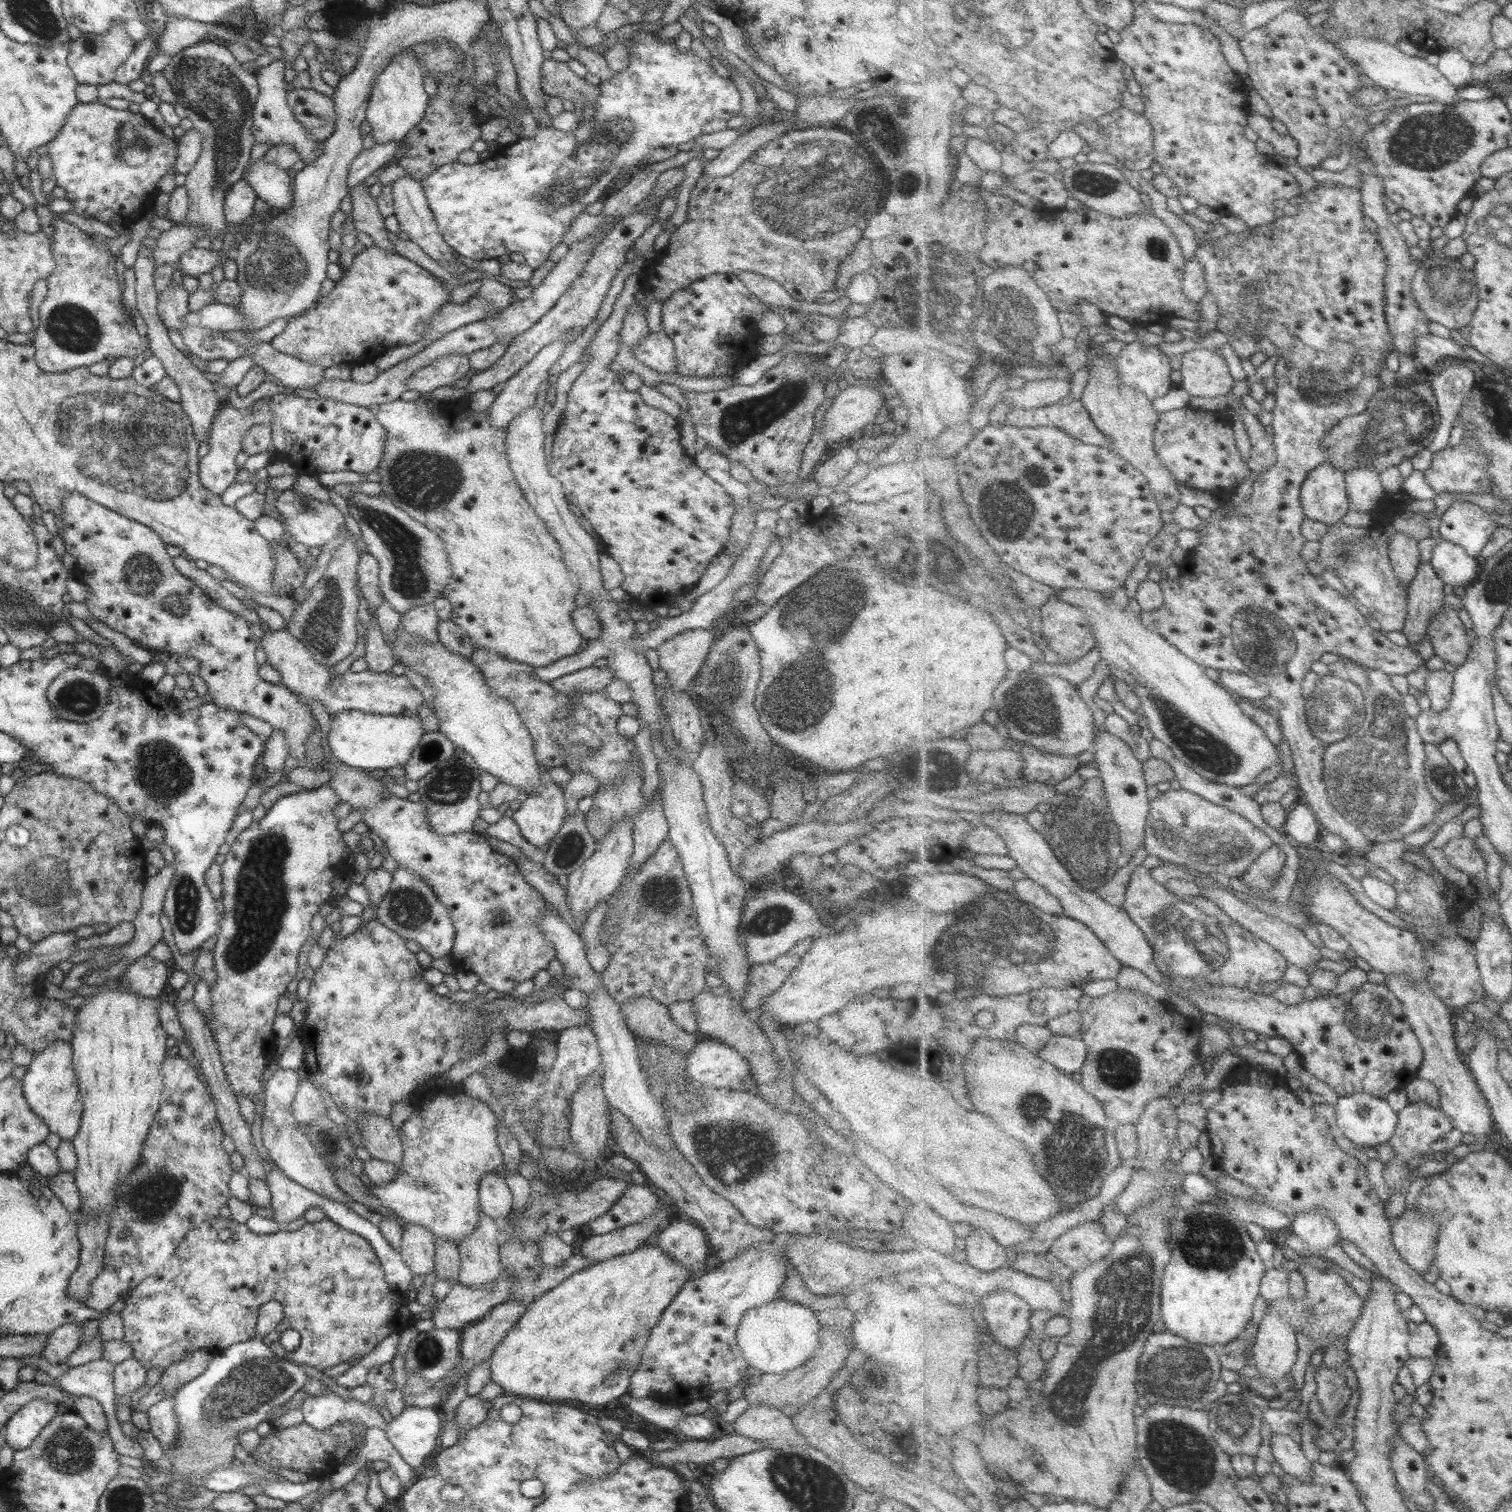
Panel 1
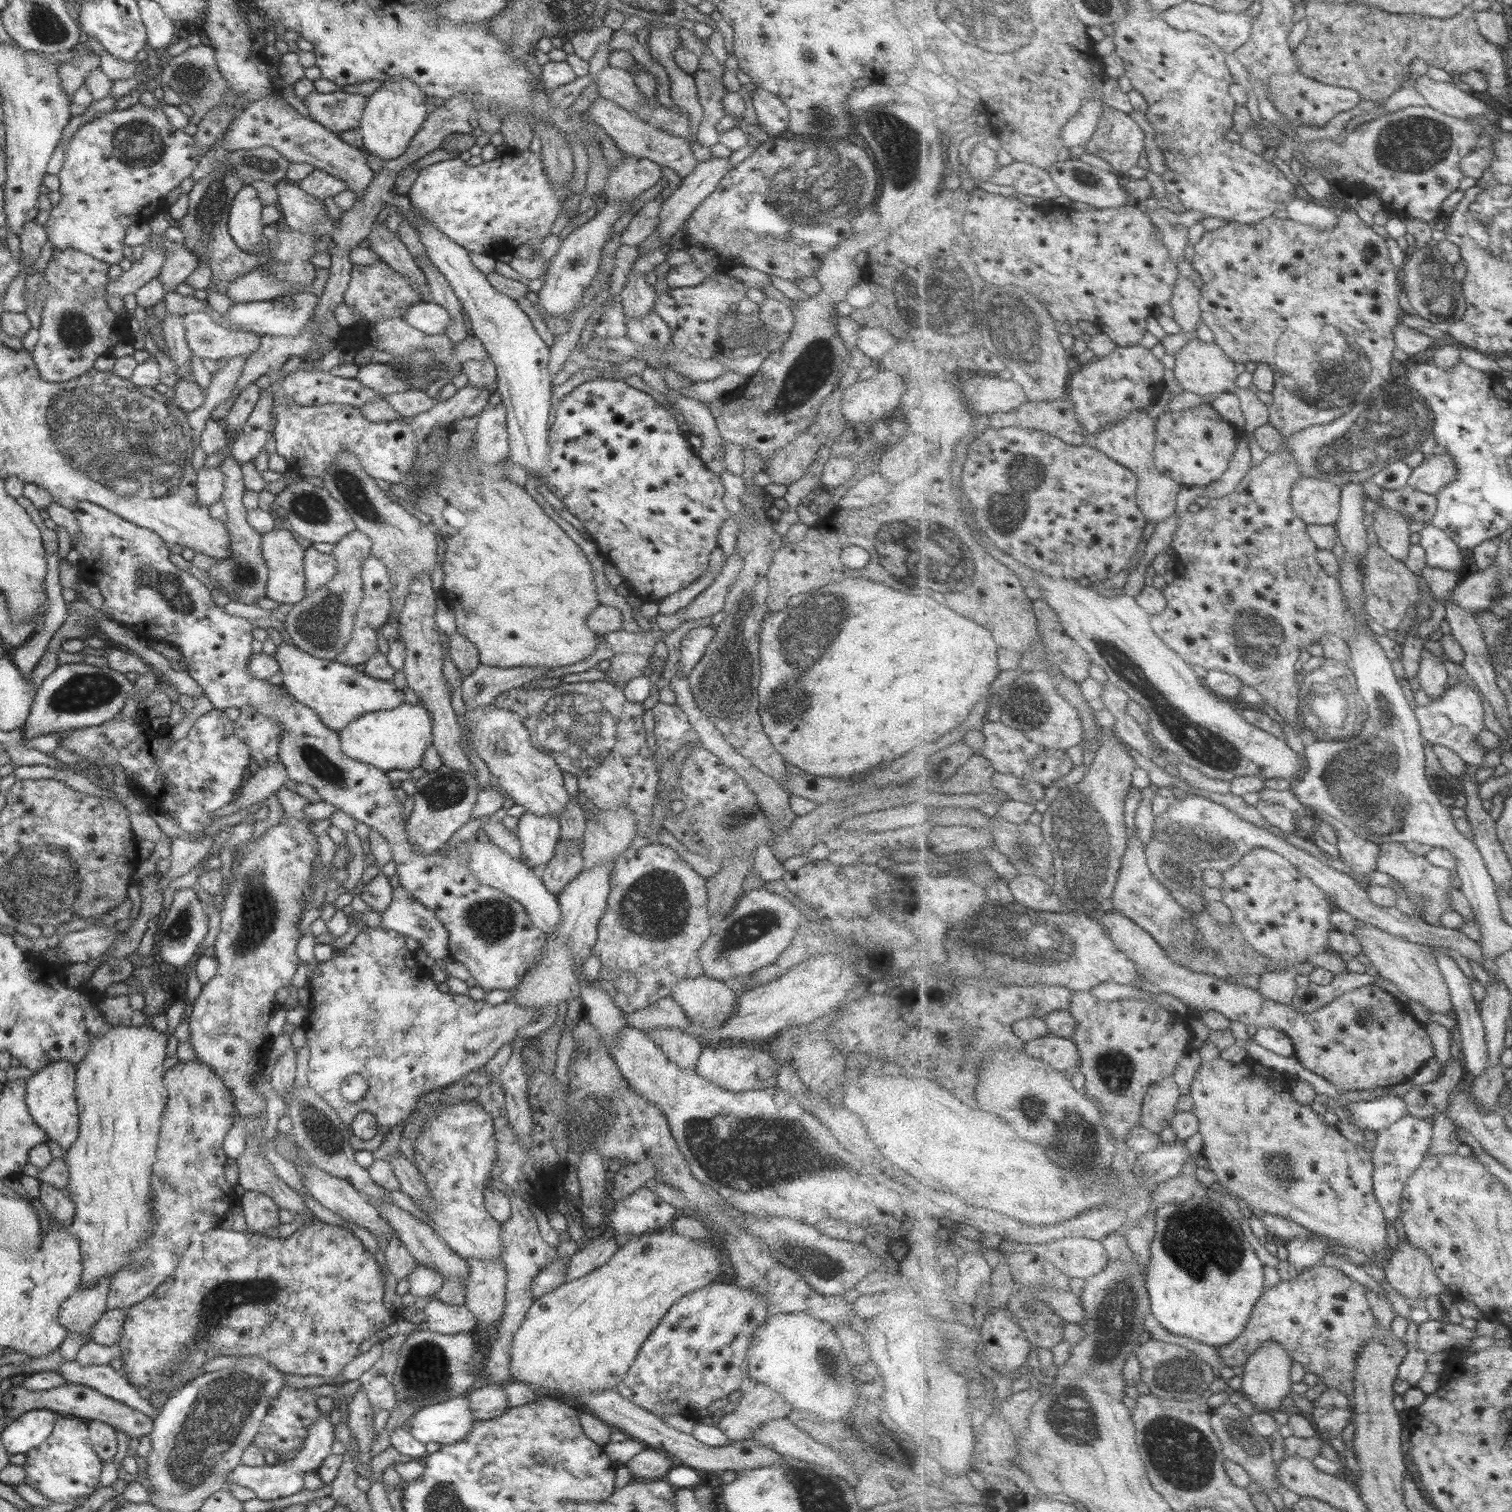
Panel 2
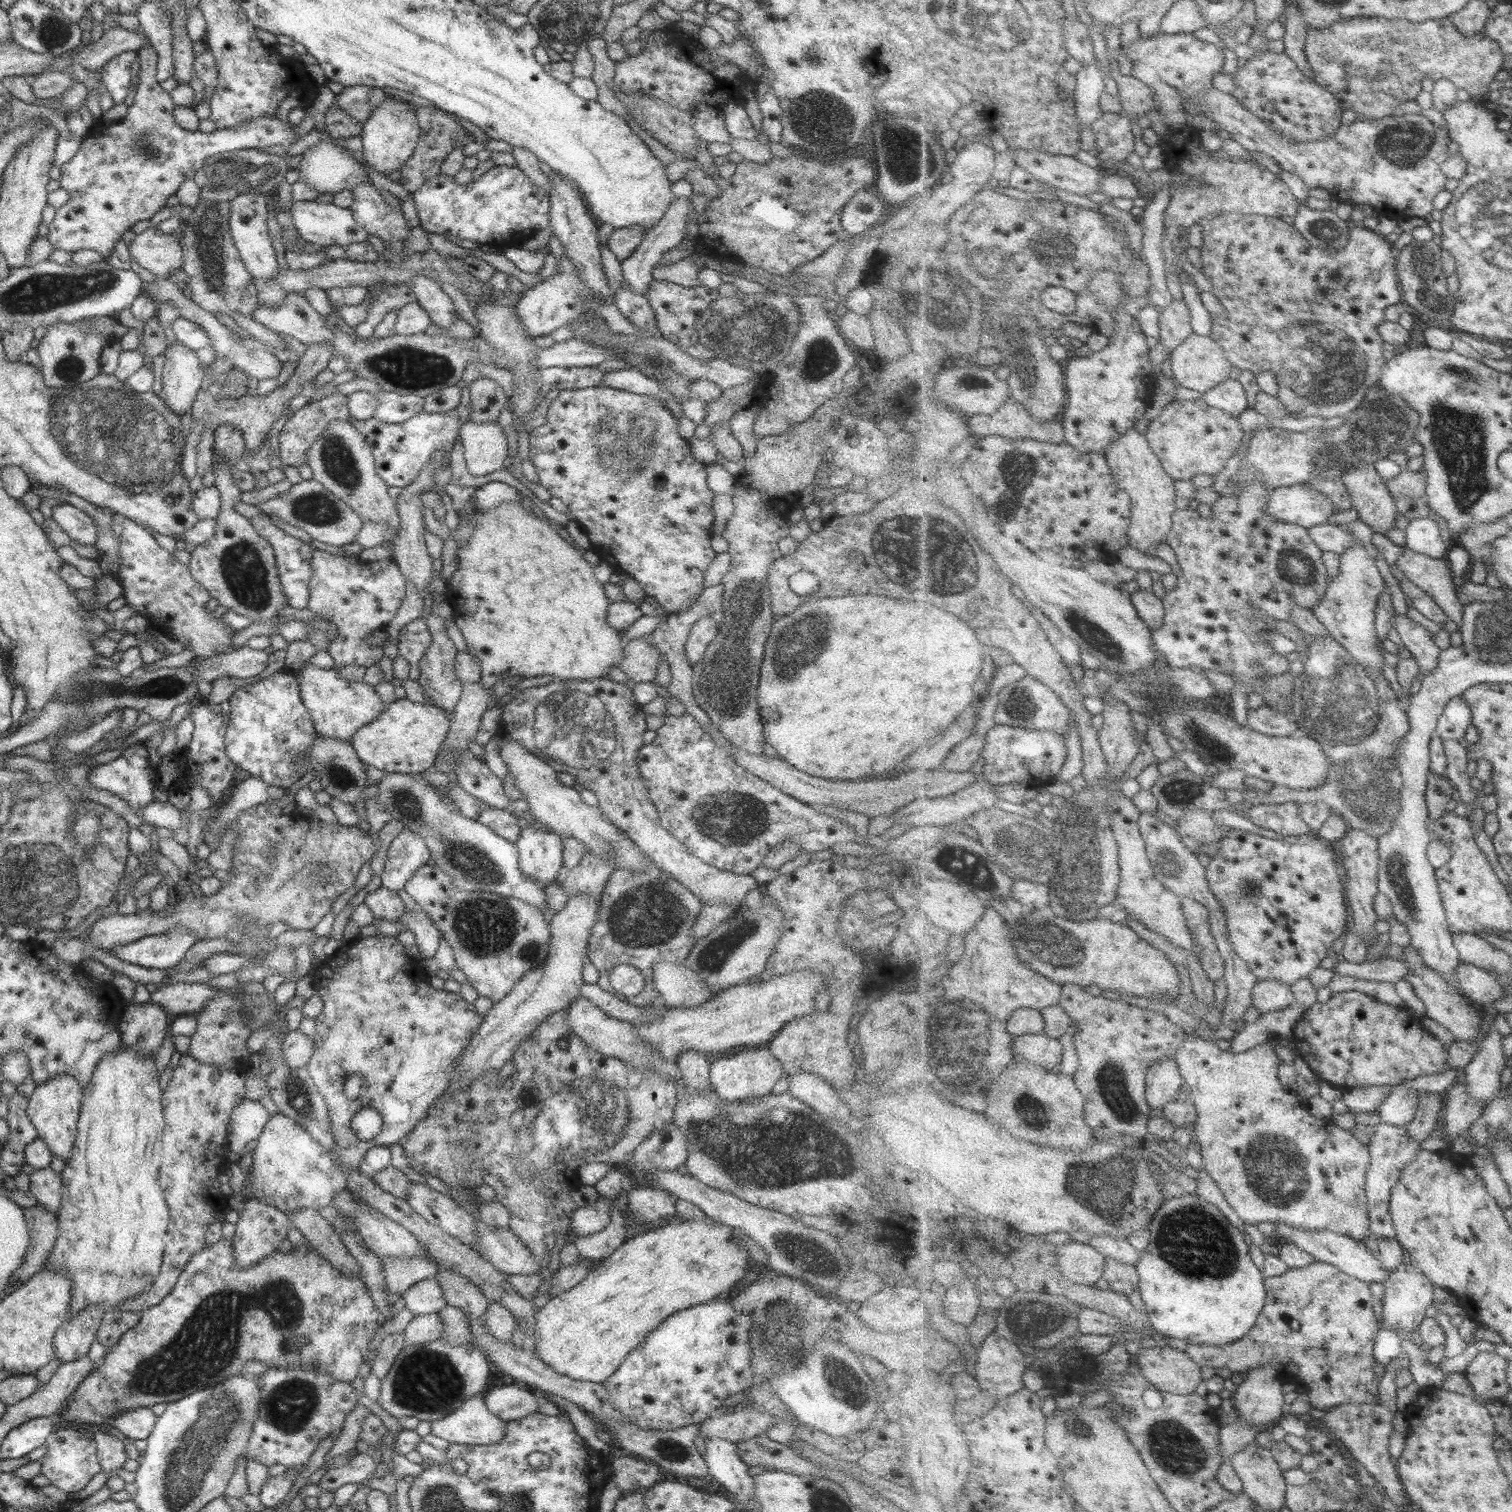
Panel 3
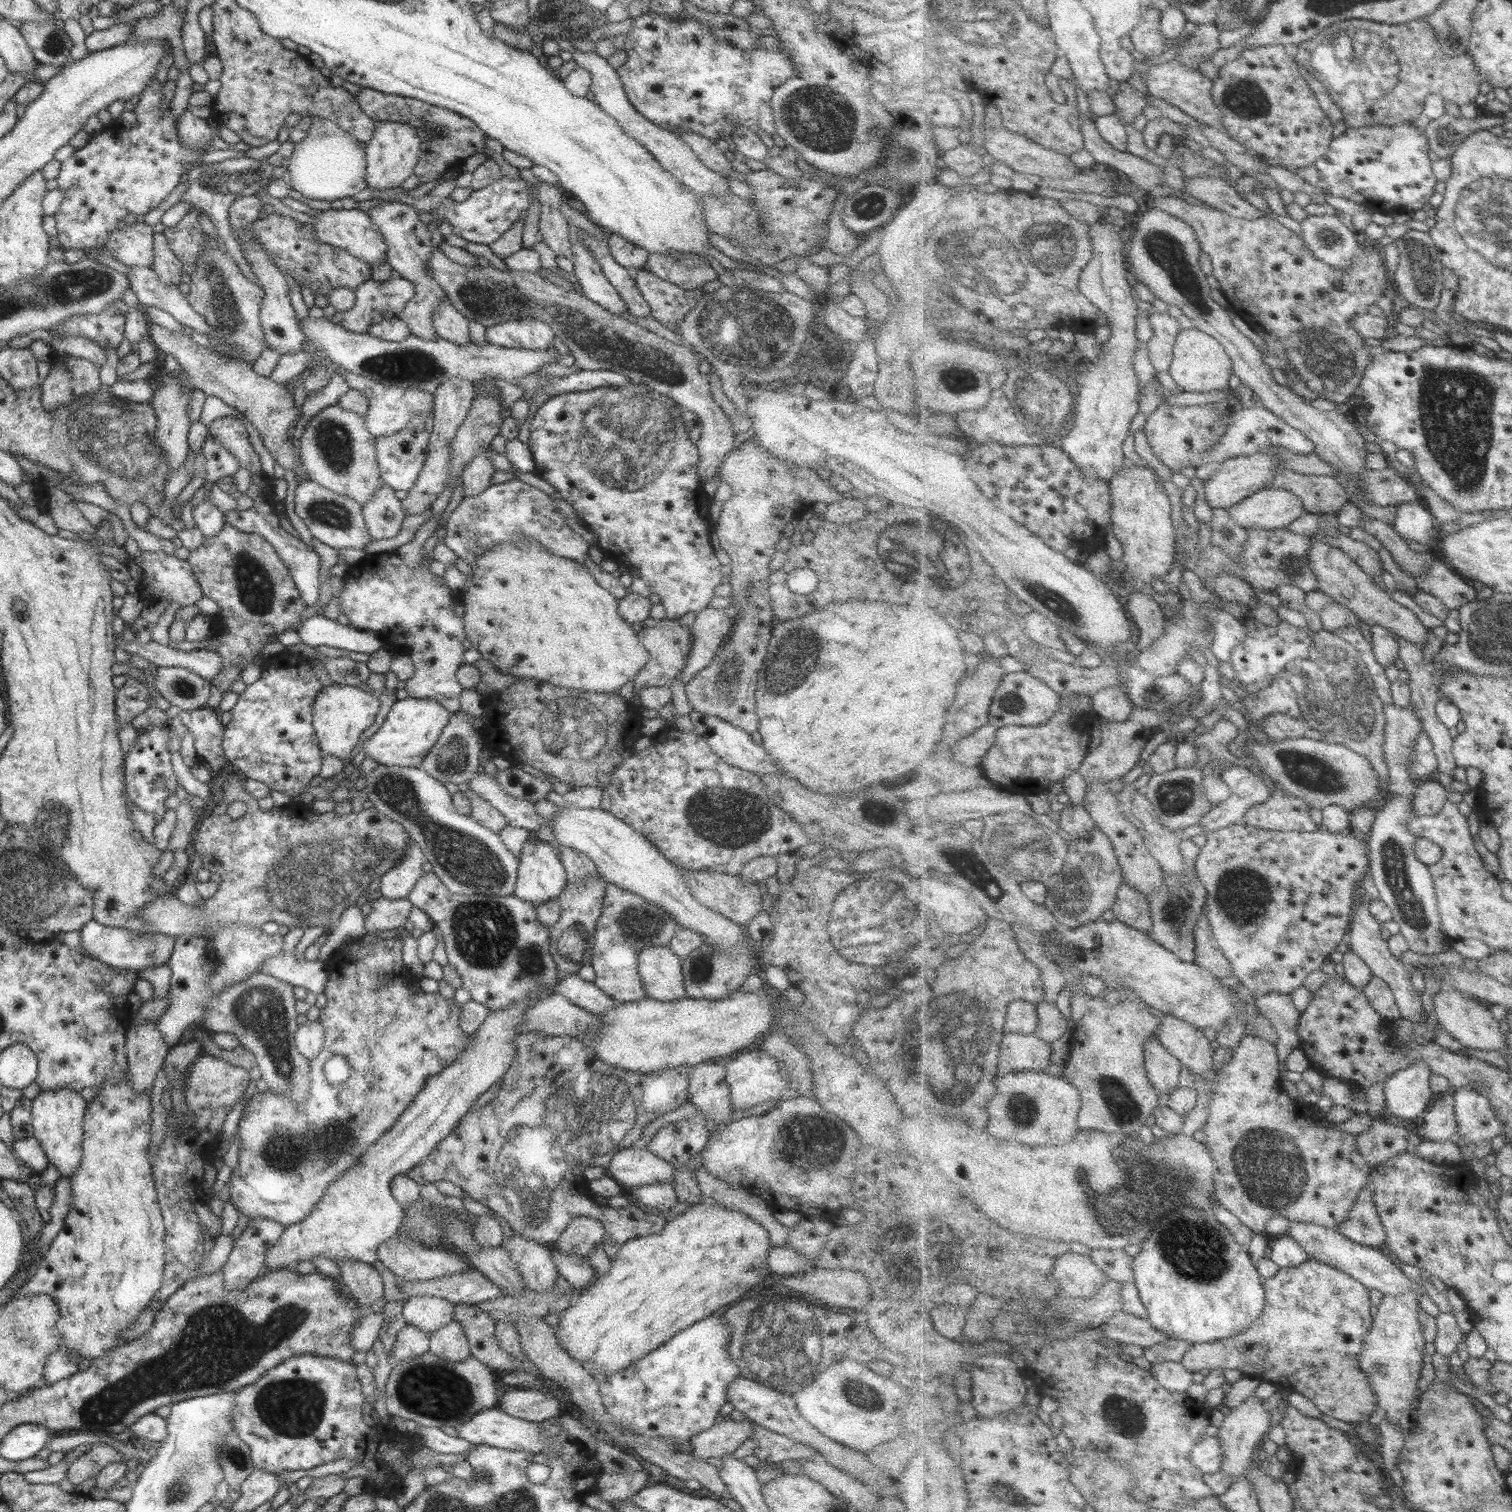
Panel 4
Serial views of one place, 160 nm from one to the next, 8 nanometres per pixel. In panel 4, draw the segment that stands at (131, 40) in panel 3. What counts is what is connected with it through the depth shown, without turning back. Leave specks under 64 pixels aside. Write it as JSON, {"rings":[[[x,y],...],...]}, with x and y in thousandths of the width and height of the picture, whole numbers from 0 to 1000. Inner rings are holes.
{"rings":[[[113,2],[108,4],[101,12],[90,13],[86,25],[91,26],[91,28],[111,26],[116,36],[116,43],[118,46],[123,46],[126,42],[123,39],[121,30],[120,18],[122,15],[122,9]]]}

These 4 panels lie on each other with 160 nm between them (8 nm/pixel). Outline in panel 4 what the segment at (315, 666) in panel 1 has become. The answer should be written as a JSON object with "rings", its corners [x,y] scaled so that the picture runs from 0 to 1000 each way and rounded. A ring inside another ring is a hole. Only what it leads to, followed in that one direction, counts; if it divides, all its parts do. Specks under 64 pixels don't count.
{"rings":[[[216,450],[208,460],[207,466],[207,481],[212,496],[232,503],[239,492],[238,485],[249,478],[252,466],[250,461],[251,460],[241,458],[237,454],[226,454]]]}

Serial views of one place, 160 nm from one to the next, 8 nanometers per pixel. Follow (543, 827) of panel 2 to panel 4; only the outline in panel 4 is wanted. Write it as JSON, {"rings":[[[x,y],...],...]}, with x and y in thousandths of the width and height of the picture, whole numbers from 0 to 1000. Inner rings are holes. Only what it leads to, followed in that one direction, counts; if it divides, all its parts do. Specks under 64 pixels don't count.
{"rings":[[[352,552],[351,554],[347,556],[343,568],[343,573],[340,592],[354,600],[370,593],[375,585],[375,578],[373,572],[371,571],[369,562],[366,560],[355,555]]]}

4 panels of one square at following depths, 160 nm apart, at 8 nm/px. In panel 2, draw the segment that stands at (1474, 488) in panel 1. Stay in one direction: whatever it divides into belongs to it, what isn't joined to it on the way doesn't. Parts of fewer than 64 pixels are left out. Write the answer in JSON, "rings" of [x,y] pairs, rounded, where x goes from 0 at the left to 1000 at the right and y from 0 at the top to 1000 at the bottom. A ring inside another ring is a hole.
{"rings":[[[948,300],[935,310],[932,321],[943,327],[952,327],[954,323],[964,317],[964,310],[959,300]]]}

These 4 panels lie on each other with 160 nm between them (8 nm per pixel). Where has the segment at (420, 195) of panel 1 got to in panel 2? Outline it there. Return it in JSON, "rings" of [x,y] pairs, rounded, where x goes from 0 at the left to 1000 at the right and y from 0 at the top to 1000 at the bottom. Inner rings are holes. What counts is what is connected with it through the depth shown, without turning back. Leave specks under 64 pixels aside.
{"rings":[[[274,138],[273,144],[274,144],[274,152],[278,157],[278,160],[280,162],[282,170],[286,175],[295,183],[301,195],[309,207],[313,218],[313,222],[316,223],[321,229],[323,236],[326,238],[329,245],[329,259],[331,260],[332,267],[334,267],[335,275],[335,287],[337,290],[337,303],[341,307],[344,307],[350,314],[355,316],[356,321],[357,318],[356,315],[362,309],[364,306],[364,296],[362,296],[363,281],[362,274],[365,267],[365,259],[364,257],[365,249],[362,244],[362,238],[364,238],[363,229],[357,224],[354,218],[352,216],[351,211],[343,203],[341,198],[329,193],[322,185],[322,183],[315,177],[312,173],[310,167],[306,163],[301,161],[298,157],[296,157],[292,153],[290,153],[284,146],[278,140]]]}

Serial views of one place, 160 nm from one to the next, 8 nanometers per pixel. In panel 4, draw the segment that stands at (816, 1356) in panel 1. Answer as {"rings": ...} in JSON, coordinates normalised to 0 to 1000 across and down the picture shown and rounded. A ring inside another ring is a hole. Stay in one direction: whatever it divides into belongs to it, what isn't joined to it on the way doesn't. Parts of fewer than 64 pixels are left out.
{"rings":[[[494,938],[491,940],[475,940],[468,946],[457,951],[458,962],[460,966],[464,967],[485,962],[493,952],[497,952],[497,948],[499,948],[499,943]]]}

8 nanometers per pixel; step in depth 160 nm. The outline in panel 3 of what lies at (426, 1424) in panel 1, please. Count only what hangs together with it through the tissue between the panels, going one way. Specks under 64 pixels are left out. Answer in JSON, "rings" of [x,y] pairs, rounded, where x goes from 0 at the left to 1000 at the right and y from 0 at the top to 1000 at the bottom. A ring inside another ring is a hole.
{"rings":[[[318,923],[310,925],[306,931],[285,942],[285,948],[296,953],[298,956],[325,956],[332,952],[335,947],[335,940],[321,932]]]}

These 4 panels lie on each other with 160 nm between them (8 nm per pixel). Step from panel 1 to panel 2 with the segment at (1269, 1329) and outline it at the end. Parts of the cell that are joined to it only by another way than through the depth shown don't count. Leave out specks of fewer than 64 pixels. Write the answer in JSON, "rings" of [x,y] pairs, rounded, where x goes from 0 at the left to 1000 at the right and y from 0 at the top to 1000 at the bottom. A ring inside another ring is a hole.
{"rings":[[[839,887],[837,891],[829,895],[823,903],[821,921],[831,930],[831,933],[839,933],[842,935],[845,933],[849,933],[852,923],[854,921],[856,900],[848,888]]]}

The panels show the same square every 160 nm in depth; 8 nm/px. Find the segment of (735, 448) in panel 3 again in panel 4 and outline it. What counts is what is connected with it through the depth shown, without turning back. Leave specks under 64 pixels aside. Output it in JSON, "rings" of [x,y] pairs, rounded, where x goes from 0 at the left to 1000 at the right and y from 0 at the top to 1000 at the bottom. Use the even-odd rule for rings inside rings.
{"rings":[[[287,152],[286,158],[286,166],[281,175],[282,181],[291,188],[303,206],[310,212],[317,213],[321,217],[337,212],[353,210],[365,216],[368,222],[380,235],[380,241],[384,245],[404,245],[410,247],[419,253],[425,253],[429,257],[442,262],[452,271],[457,271],[461,275],[460,280],[464,283],[464,288],[460,294],[463,304],[462,316],[464,320],[475,316],[479,303],[485,298],[487,287],[483,276],[471,263],[469,249],[463,247],[462,237],[457,231],[439,225],[429,218],[402,206],[381,192],[374,193],[355,180],[331,179],[326,175],[319,177],[317,175],[303,175],[292,165],[294,157],[291,153]]]}

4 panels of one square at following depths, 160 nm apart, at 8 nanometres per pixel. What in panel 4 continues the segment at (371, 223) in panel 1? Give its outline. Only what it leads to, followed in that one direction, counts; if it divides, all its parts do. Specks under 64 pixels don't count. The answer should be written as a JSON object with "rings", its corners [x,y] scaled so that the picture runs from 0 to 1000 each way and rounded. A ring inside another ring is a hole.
{"rings":[[[296,196],[288,202],[286,212],[290,223],[304,228],[311,226],[310,212],[300,204]]]}

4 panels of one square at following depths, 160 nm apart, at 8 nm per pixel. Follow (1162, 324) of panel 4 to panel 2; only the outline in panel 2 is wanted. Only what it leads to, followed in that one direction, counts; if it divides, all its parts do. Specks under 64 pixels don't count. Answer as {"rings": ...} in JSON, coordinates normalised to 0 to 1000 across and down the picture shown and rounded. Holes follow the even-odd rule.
{"rings":[[[786,183],[780,185],[774,202],[777,205],[778,213],[785,220],[792,220],[793,214],[796,212],[795,197],[796,192],[790,185]]]}

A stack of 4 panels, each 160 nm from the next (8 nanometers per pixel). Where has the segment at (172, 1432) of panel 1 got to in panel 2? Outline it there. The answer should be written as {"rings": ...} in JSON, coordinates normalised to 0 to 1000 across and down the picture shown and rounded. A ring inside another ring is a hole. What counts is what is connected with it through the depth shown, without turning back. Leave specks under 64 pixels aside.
{"rings":[[[42,900],[33,907],[37,907],[45,915],[57,917],[73,926],[94,934],[101,940],[106,934],[106,931],[102,931],[99,929],[97,923],[85,915],[81,907],[75,906],[73,903],[56,903],[50,900]]]}

